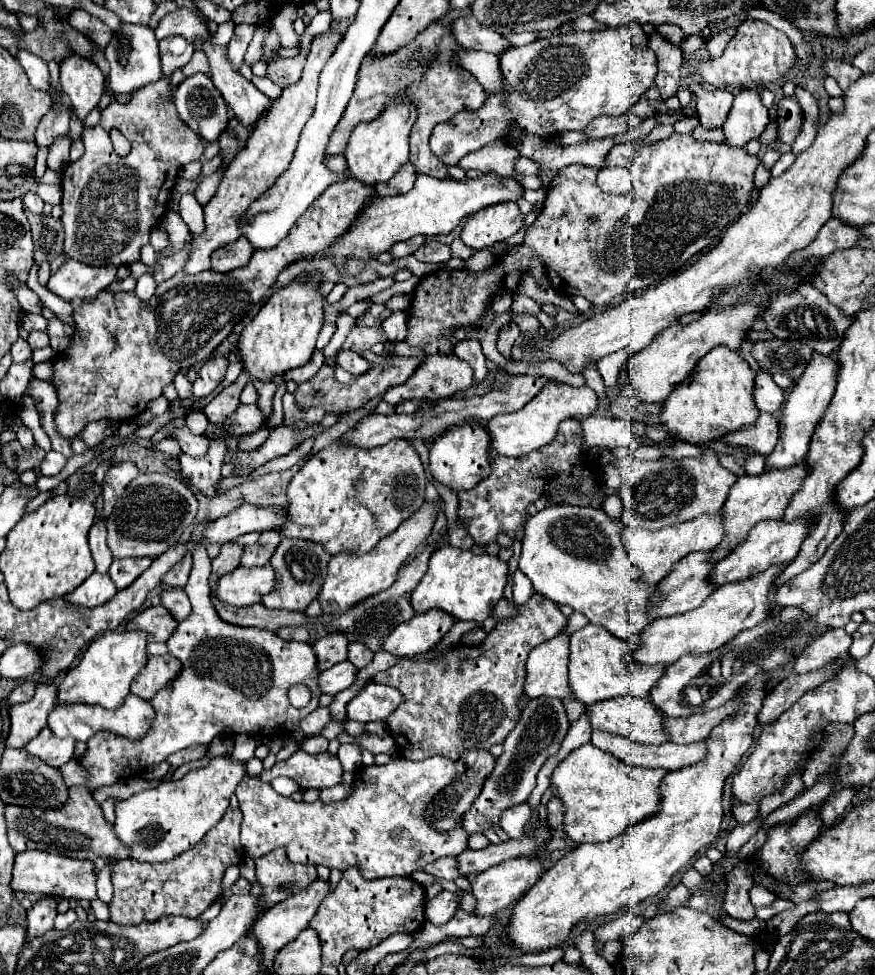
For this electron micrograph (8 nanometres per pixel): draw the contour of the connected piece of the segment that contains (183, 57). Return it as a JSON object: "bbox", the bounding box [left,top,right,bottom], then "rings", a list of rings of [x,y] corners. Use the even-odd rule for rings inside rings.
{"bbox":[159,38,195,76],"rings":[[[163,38],[159,40],[159,52],[161,52],[163,72],[169,76],[191,60],[195,48],[185,38]]]}

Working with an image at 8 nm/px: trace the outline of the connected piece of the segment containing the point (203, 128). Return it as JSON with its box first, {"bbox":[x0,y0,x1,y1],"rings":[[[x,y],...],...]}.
{"bbox":[175,74,229,142],"rings":[[[207,74],[185,78],[175,90],[175,106],[181,120],[207,142],[227,130],[229,106]]]}

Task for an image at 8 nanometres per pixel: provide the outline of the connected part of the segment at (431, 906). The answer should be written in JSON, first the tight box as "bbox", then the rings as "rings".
{"bbox":[425,890,459,926],"rings":[[[443,890],[441,894],[437,894],[435,898],[427,900],[425,904],[425,918],[435,924],[435,926],[441,926],[441,924],[447,924],[453,914],[455,914],[455,908],[459,906],[459,900],[453,892],[447,892]]]}

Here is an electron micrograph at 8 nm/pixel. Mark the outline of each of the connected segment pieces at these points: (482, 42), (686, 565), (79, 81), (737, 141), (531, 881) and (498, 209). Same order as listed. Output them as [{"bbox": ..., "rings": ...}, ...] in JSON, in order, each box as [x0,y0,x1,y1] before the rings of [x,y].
[{"bbox":[449,16,509,54],"rings":[[[473,16],[457,18],[451,22],[449,28],[451,28],[451,34],[455,36],[455,42],[463,48],[501,54],[509,46],[501,34],[481,26]]]},{"bbox":[649,552,717,620],"rings":[[[693,552],[689,556],[685,556],[681,562],[677,562],[677,568],[659,582],[659,596],[653,598],[651,606],[649,606],[649,614],[651,620],[659,618],[659,616],[671,616],[671,614],[681,614],[687,610],[693,610],[697,606],[701,606],[705,602],[705,598],[709,598],[709,594],[713,594],[717,590],[717,584],[713,584],[709,580],[709,574],[713,570],[713,562],[709,562],[709,552]]]},{"bbox":[61,54,105,120],"rings":[[[73,54],[61,62],[61,86],[69,96],[73,110],[79,120],[83,120],[101,100],[105,76],[97,64]]]},{"bbox":[723,90,769,148],"rings":[[[751,90],[735,94],[733,108],[723,124],[725,142],[733,148],[745,148],[749,140],[759,138],[769,124],[769,112],[761,102],[761,96]]]},{"bbox":[469,856,545,916],"rings":[[[519,856],[519,858],[511,858],[507,862],[501,862],[489,870],[483,870],[481,874],[475,874],[475,876],[469,876],[473,888],[473,896],[477,900],[475,904],[475,914],[477,916],[487,916],[487,914],[495,914],[497,910],[503,910],[507,906],[511,906],[513,902],[517,902],[531,886],[535,886],[541,876],[545,872],[545,866],[543,866],[543,860],[539,856]]]},{"bbox":[461,202,525,250],"rings":[[[505,202],[469,216],[463,226],[461,240],[473,250],[483,250],[495,242],[511,238],[523,226],[525,222],[519,206],[515,202]]]}]

